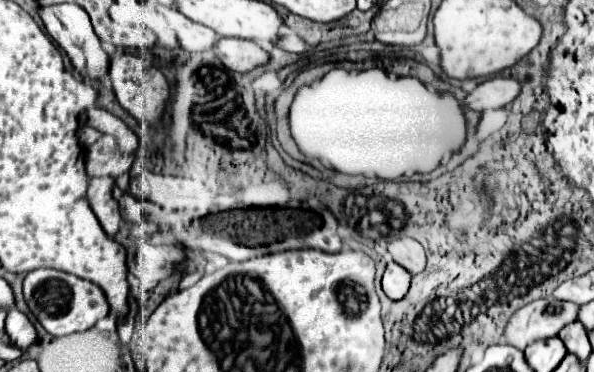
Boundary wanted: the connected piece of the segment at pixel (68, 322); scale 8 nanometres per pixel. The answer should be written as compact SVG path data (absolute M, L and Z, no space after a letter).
M35 269L27 273L23 281L25 301L43 329L53 337L63 337L91 329L99 319L107 315L107 299L103 291L85 279L57 269Z

